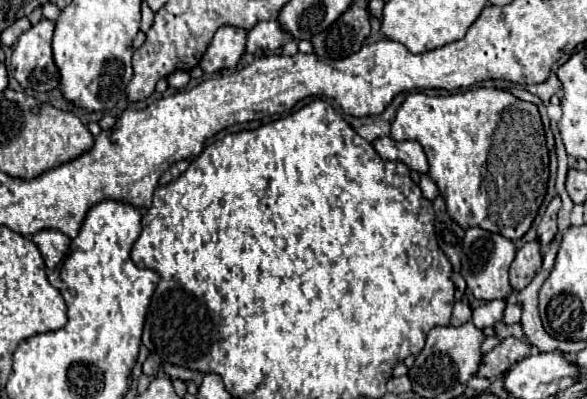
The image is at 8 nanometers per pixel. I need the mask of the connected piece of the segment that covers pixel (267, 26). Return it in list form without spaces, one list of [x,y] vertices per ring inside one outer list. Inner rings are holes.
[[[275,19],[261,21],[249,31],[247,53],[255,55],[255,57],[267,55],[269,51],[275,51],[281,45],[285,45],[287,39],[289,39],[289,33],[279,25],[279,21],[275,21]]]

